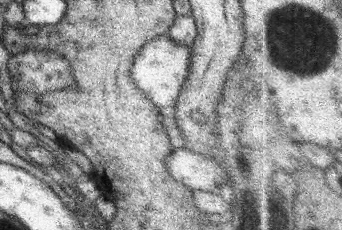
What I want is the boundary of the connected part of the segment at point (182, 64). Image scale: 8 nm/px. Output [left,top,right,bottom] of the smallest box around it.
[131,35,191,106]

